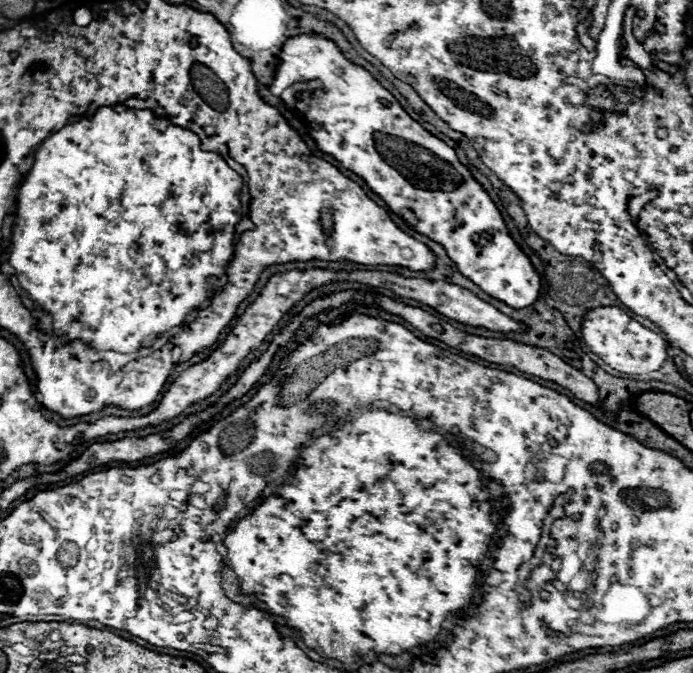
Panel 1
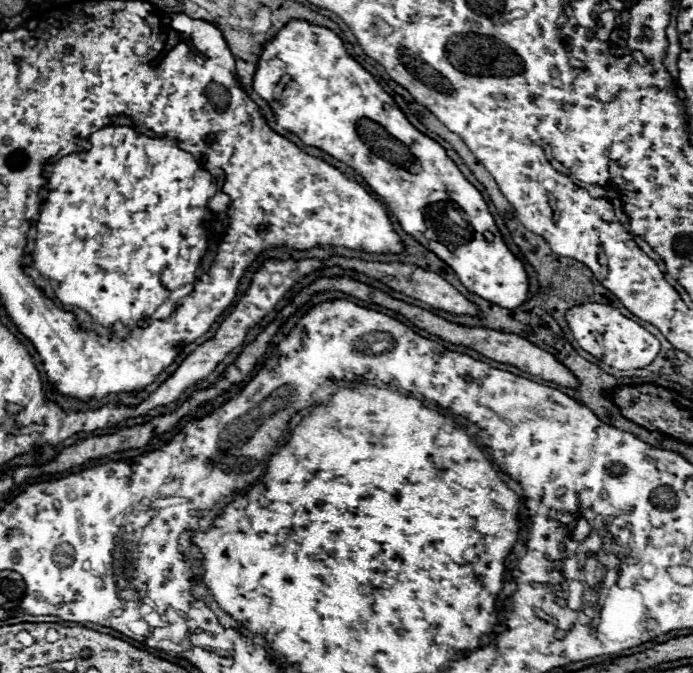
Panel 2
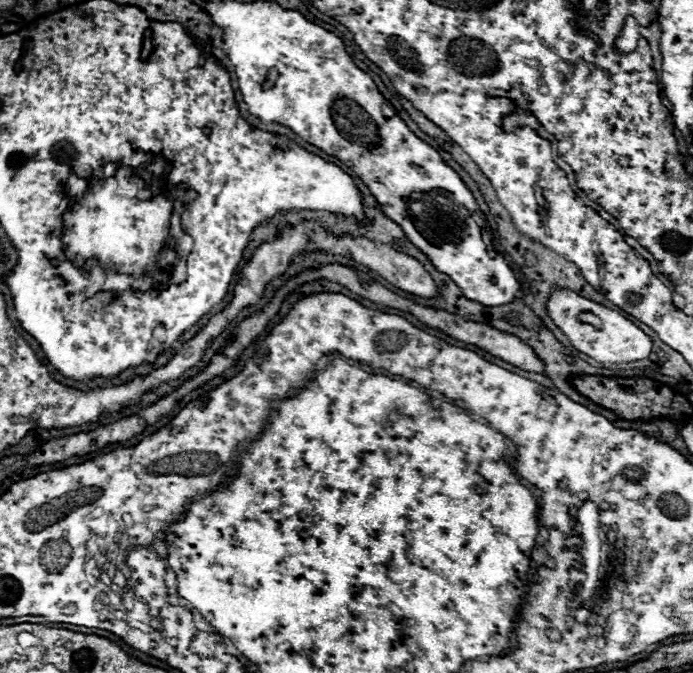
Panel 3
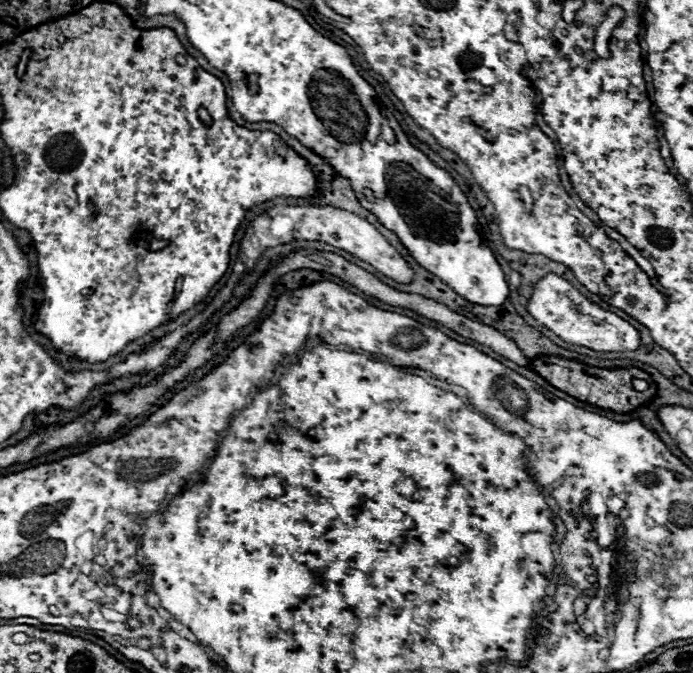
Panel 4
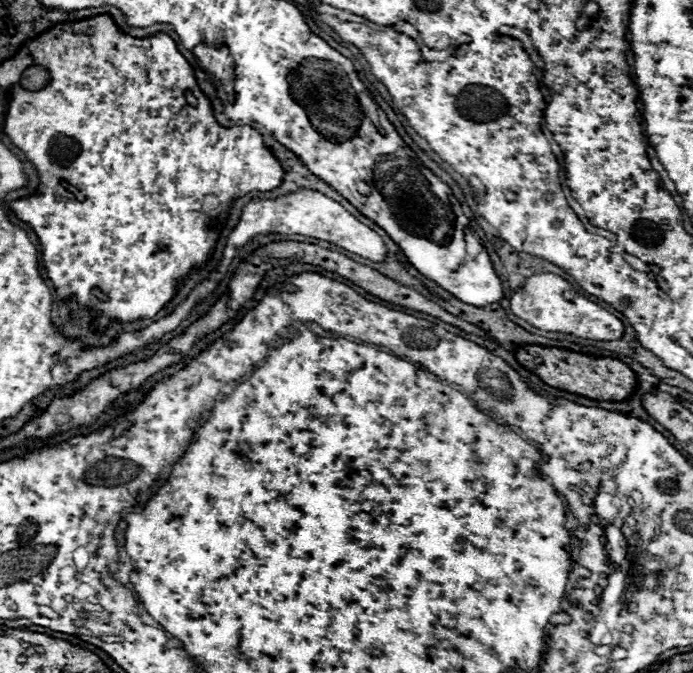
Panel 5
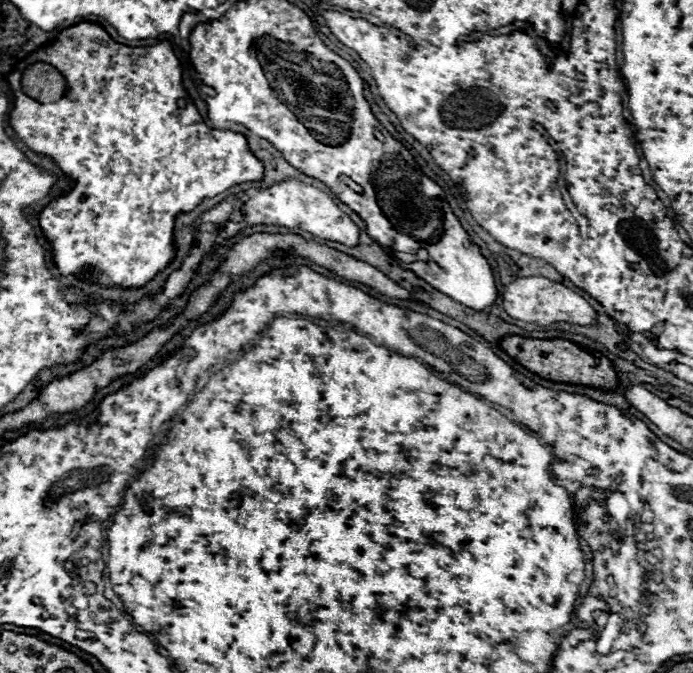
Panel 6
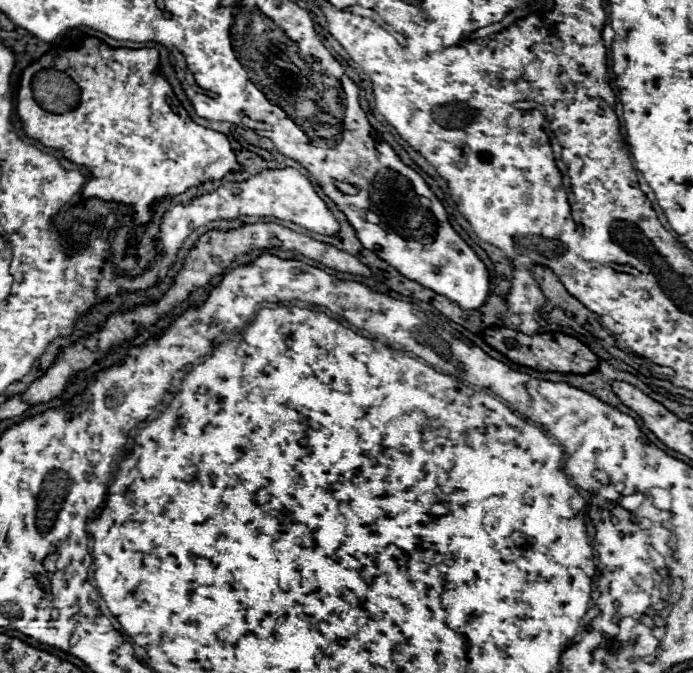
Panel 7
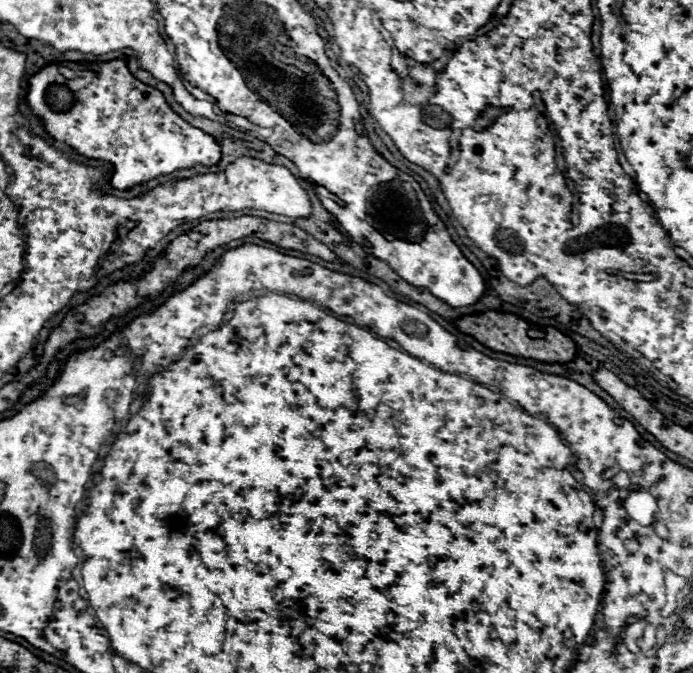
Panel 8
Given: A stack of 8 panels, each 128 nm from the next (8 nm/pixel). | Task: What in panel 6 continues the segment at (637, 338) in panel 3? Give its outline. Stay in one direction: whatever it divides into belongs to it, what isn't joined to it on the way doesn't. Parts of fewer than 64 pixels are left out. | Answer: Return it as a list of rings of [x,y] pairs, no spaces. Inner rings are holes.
[[[542,276],[517,278],[506,286],[501,294],[502,306],[512,318],[538,324],[538,326],[550,326],[554,322],[570,322],[578,326],[592,326],[598,322],[598,312],[576,292],[566,288],[564,284],[552,282]]]

